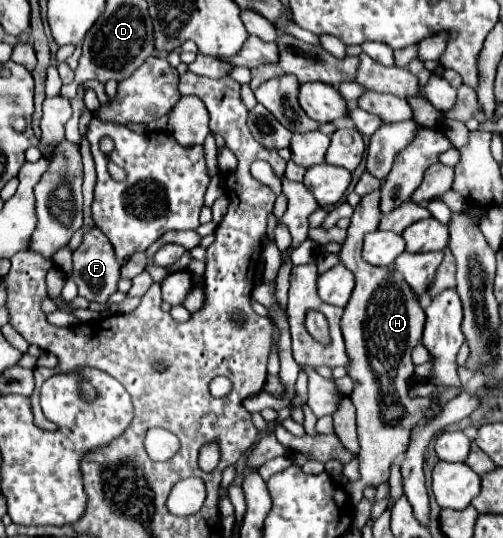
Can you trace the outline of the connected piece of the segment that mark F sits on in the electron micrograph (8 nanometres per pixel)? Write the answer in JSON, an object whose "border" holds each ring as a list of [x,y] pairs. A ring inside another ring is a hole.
{"border":[[[91,227],[73,253],[73,273],[71,279],[79,287],[79,295],[87,301],[105,303],[111,293],[117,291],[119,281],[119,261],[111,253],[111,243],[99,229]]]}

